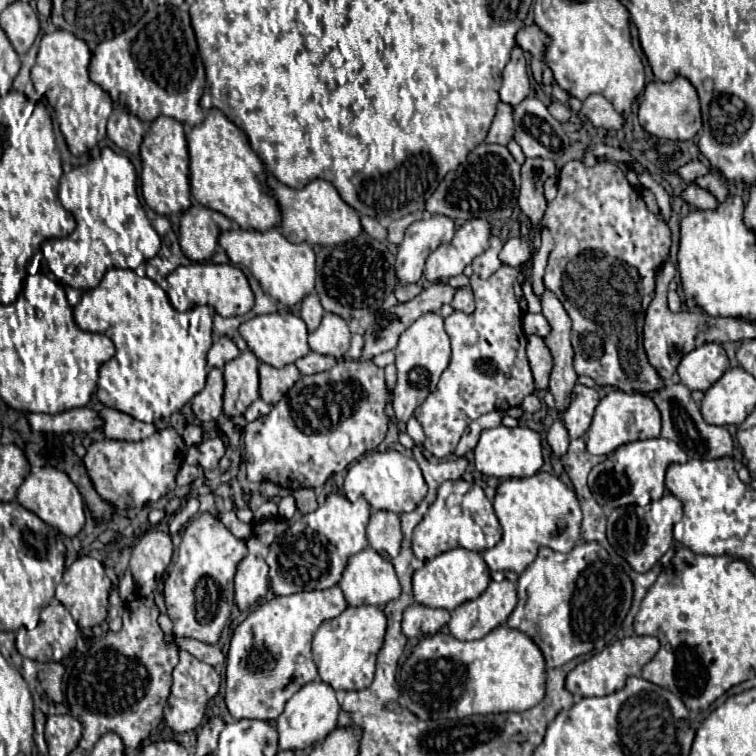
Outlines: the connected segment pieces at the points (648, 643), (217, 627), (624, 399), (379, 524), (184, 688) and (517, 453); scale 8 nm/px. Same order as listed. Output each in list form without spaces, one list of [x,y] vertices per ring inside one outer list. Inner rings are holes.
[[[629,636],[623,640],[617,640],[611,646],[607,646],[603,652],[599,652],[593,658],[575,666],[567,674],[565,688],[577,696],[607,696],[615,690],[621,690],[629,676],[637,676],[641,672],[641,668],[647,662],[651,662],[651,658],[657,654],[657,650],[659,650],[659,640],[653,636]]]
[[[203,512],[189,522],[181,538],[177,562],[171,566],[163,588],[167,616],[173,622],[175,636],[189,636],[205,644],[215,644],[219,640],[235,606],[235,568],[245,556],[245,542],[235,538],[215,514]]]
[[[611,390],[601,398],[595,408],[593,424],[587,430],[587,452],[589,454],[611,454],[619,446],[643,438],[657,438],[661,432],[661,414],[655,402],[643,394],[625,394],[621,390]]]
[[[387,510],[371,512],[371,520],[367,526],[367,540],[373,550],[381,552],[381,556],[391,560],[399,554],[401,538],[403,538],[403,534],[401,534],[399,514],[387,512]],[[383,552],[387,552],[387,554],[383,554]]]
[[[181,650],[179,652],[179,664],[173,670],[173,688],[165,706],[165,722],[169,728],[173,728],[175,732],[189,732],[195,730],[203,718],[205,718],[205,710],[209,700],[213,700],[219,692],[221,686],[221,674],[215,672],[213,666],[197,660],[195,656],[191,656],[189,652]]]
[[[497,426],[491,430],[483,430],[479,444],[473,450],[475,454],[475,468],[485,476],[495,478],[523,478],[533,476],[543,466],[543,452],[541,452],[541,436],[527,428],[527,426]]]

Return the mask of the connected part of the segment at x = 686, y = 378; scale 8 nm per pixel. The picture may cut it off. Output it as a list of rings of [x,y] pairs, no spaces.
[[[703,344],[695,348],[687,356],[683,356],[677,372],[681,376],[681,384],[689,390],[705,392],[711,384],[715,384],[725,370],[729,368],[729,358],[721,344]]]

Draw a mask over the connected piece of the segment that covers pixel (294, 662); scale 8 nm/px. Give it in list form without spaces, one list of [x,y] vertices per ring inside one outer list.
[[[339,586],[327,590],[299,592],[291,596],[273,596],[257,606],[235,630],[227,652],[225,704],[233,718],[275,720],[285,702],[303,686],[317,678],[317,666],[311,654],[313,634],[323,620],[337,618],[347,608]]]

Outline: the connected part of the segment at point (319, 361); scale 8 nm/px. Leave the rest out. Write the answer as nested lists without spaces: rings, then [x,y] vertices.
[[[309,352],[305,358],[299,358],[295,362],[295,366],[299,368],[301,374],[317,374],[317,372],[331,370],[335,366],[335,358],[327,358],[325,354]]]

